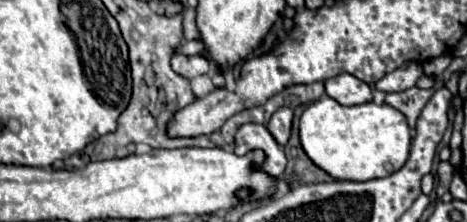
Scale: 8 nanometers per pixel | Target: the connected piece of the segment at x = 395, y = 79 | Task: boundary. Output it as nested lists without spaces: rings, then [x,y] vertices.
[[[407,64],[403,68],[397,68],[389,74],[385,74],[379,82],[377,82],[377,90],[381,92],[401,92],[407,88],[413,88],[415,82],[423,76],[423,68],[421,64]]]

